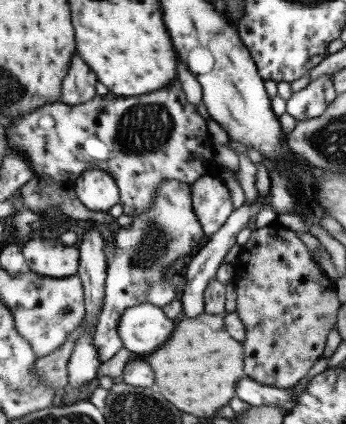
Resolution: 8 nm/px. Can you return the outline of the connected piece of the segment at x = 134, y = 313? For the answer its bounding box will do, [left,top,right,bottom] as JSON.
[118,302,176,356]

